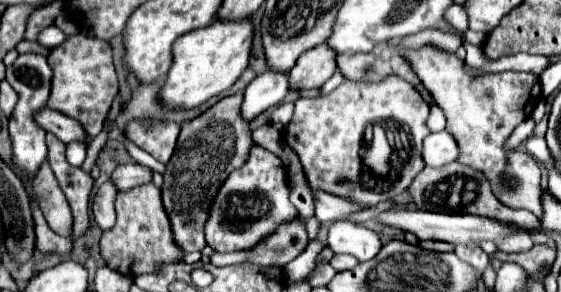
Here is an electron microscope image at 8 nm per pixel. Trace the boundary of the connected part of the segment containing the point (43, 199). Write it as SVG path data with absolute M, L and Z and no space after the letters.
M49 163L41 165L39 173L31 183L31 193L33 193L33 199L39 203L39 209L45 215L49 227L57 235L69 237L73 229L73 215L53 171L49 169Z

